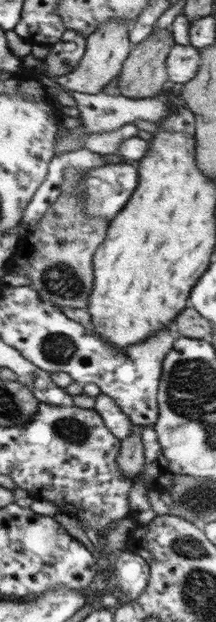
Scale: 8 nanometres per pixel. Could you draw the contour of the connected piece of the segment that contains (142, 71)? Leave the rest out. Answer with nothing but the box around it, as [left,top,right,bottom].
[117,29,175,100]

